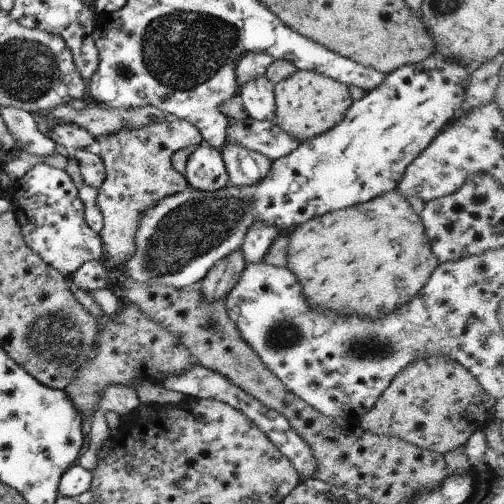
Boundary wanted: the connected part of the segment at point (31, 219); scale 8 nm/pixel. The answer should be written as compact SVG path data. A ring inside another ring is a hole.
M37 164L15 182L13 196L25 245L64 278L72 276L87 261L103 259L102 245L83 219L83 206L73 182L63 170Z

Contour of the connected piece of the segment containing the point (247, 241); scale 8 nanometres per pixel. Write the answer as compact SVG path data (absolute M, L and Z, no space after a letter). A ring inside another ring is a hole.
M254 223L245 234L240 249L244 265L262 262L277 234L274 227Z

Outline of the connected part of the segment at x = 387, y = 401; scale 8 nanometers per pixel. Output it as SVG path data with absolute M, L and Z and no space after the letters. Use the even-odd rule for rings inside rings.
M431 356L426 363L423 358L416 359L403 368L383 390L373 407L359 418L359 427L369 433L397 437L418 448L444 456L447 452L463 449L473 432L486 428L494 420L492 409L495 402L463 366L446 357Z

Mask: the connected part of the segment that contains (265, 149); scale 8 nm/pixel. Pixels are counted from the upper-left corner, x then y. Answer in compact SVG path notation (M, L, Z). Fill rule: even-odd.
M248 116L239 121L229 118L224 144L229 141L263 154L271 162L290 154L300 144L275 124L257 121Z

